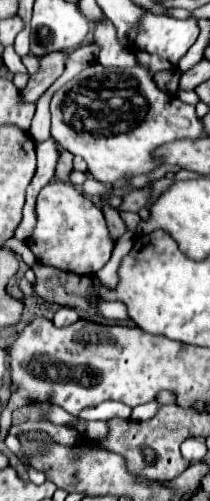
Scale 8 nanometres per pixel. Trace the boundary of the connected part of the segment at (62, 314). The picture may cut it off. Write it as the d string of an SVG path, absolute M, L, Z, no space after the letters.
M59 308L53 316L55 326L69 326L79 320L79 312L75 308Z

